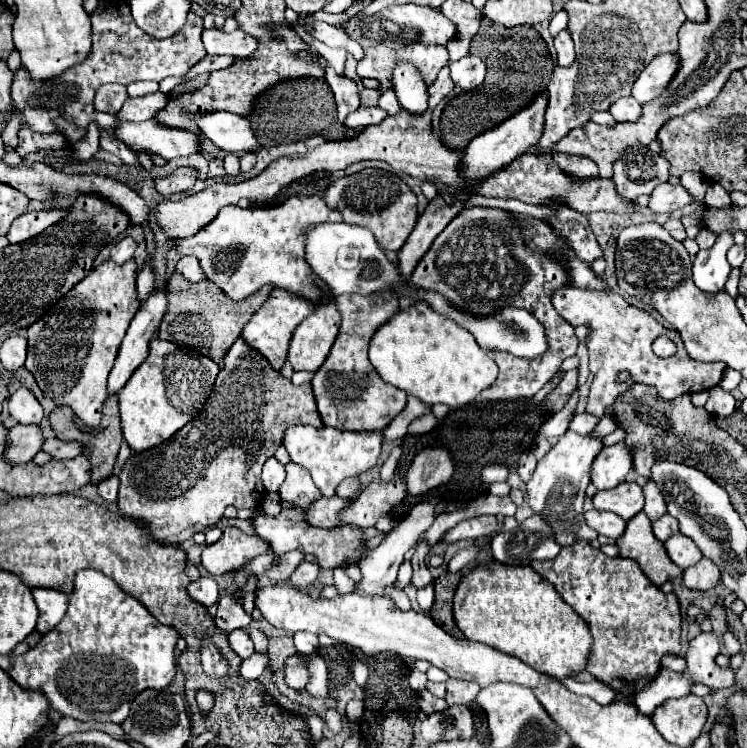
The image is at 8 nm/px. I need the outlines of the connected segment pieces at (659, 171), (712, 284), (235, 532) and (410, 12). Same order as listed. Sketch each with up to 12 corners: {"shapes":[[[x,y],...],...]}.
{"shapes":[[[643,145],[613,165],[617,193],[637,201],[669,179],[669,163]],[[729,231],[697,253],[693,281],[701,291],[723,289],[731,271],[725,259]],[[227,527],[205,545],[201,561],[211,575],[243,567],[267,551],[261,537]],[[395,5],[349,19],[361,47],[445,45],[455,27],[433,7]]]}

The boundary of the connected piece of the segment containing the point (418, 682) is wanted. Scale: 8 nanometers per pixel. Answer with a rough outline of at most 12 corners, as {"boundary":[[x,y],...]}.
{"boundary":[[413,669],[409,685],[413,691],[423,691],[427,675]]}

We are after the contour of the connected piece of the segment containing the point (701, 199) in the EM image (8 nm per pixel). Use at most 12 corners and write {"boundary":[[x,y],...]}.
{"boundary":[[685,173],[681,185],[697,203],[705,203],[707,181],[699,173]]}

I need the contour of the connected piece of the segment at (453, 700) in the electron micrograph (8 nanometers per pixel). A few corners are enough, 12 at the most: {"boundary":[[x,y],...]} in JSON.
{"boundary":[[447,679],[447,703],[469,705],[477,683]]}

